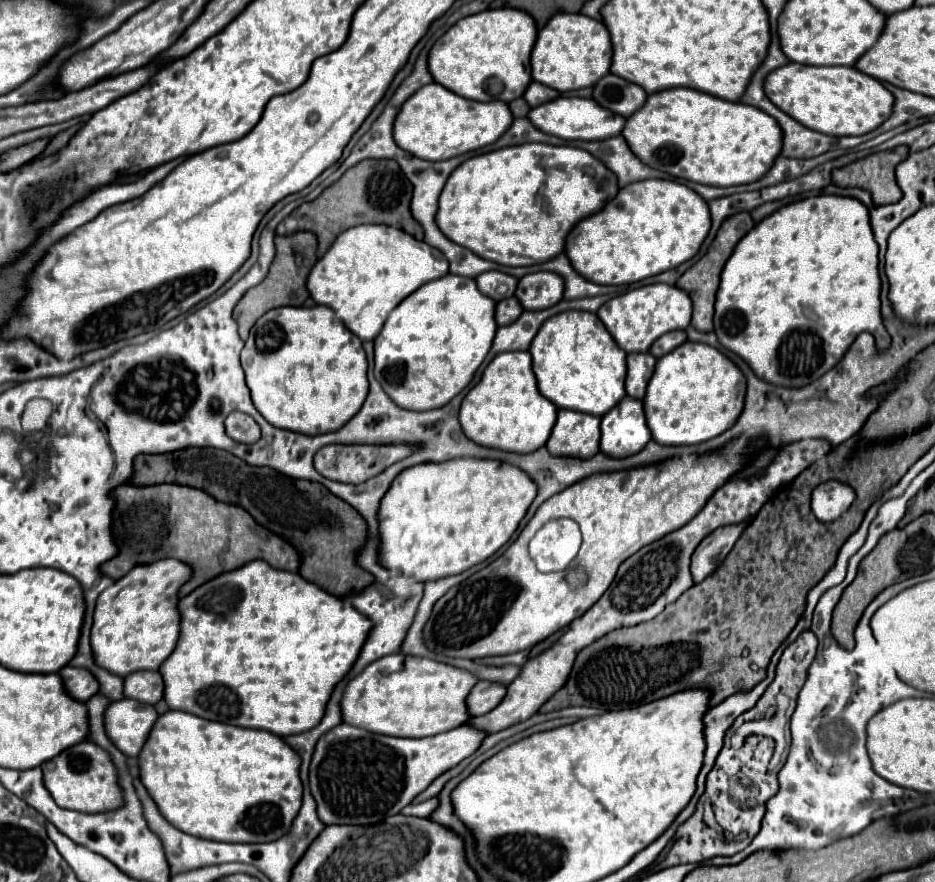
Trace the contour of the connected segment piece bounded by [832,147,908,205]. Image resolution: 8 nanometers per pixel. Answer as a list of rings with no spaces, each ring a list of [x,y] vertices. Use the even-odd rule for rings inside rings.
[[[908,147],[880,151],[832,171],[832,183],[838,187],[858,187],[872,195],[874,205],[896,203],[902,197],[894,179],[894,169],[908,157]]]

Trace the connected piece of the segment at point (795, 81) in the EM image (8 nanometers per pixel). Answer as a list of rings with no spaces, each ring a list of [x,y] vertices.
[[[788,63],[780,69],[774,69],[764,83],[764,91],[768,99],[780,107],[784,113],[794,117],[798,123],[806,125],[808,129],[816,129],[826,135],[844,137],[844,135],[864,135],[878,129],[894,109],[894,95],[874,77],[864,75],[856,67],[814,67],[814,65],[800,65]]]

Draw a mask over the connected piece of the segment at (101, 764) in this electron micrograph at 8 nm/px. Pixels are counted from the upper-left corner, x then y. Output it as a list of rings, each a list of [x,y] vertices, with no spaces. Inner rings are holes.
[[[90,741],[76,743],[54,759],[42,763],[42,779],[56,805],[64,809],[76,809],[82,813],[102,813],[122,805],[122,791],[118,787],[116,769],[110,761],[110,755],[106,755],[104,749]]]

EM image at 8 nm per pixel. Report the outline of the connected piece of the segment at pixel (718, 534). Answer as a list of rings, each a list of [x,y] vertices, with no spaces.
[[[746,521],[734,523],[734,525],[724,525],[722,529],[716,529],[708,537],[702,539],[702,543],[692,553],[690,573],[692,573],[694,583],[702,583],[718,567],[718,563],[734,547],[734,543],[740,539],[740,535],[744,533],[746,527],[748,527]]]

